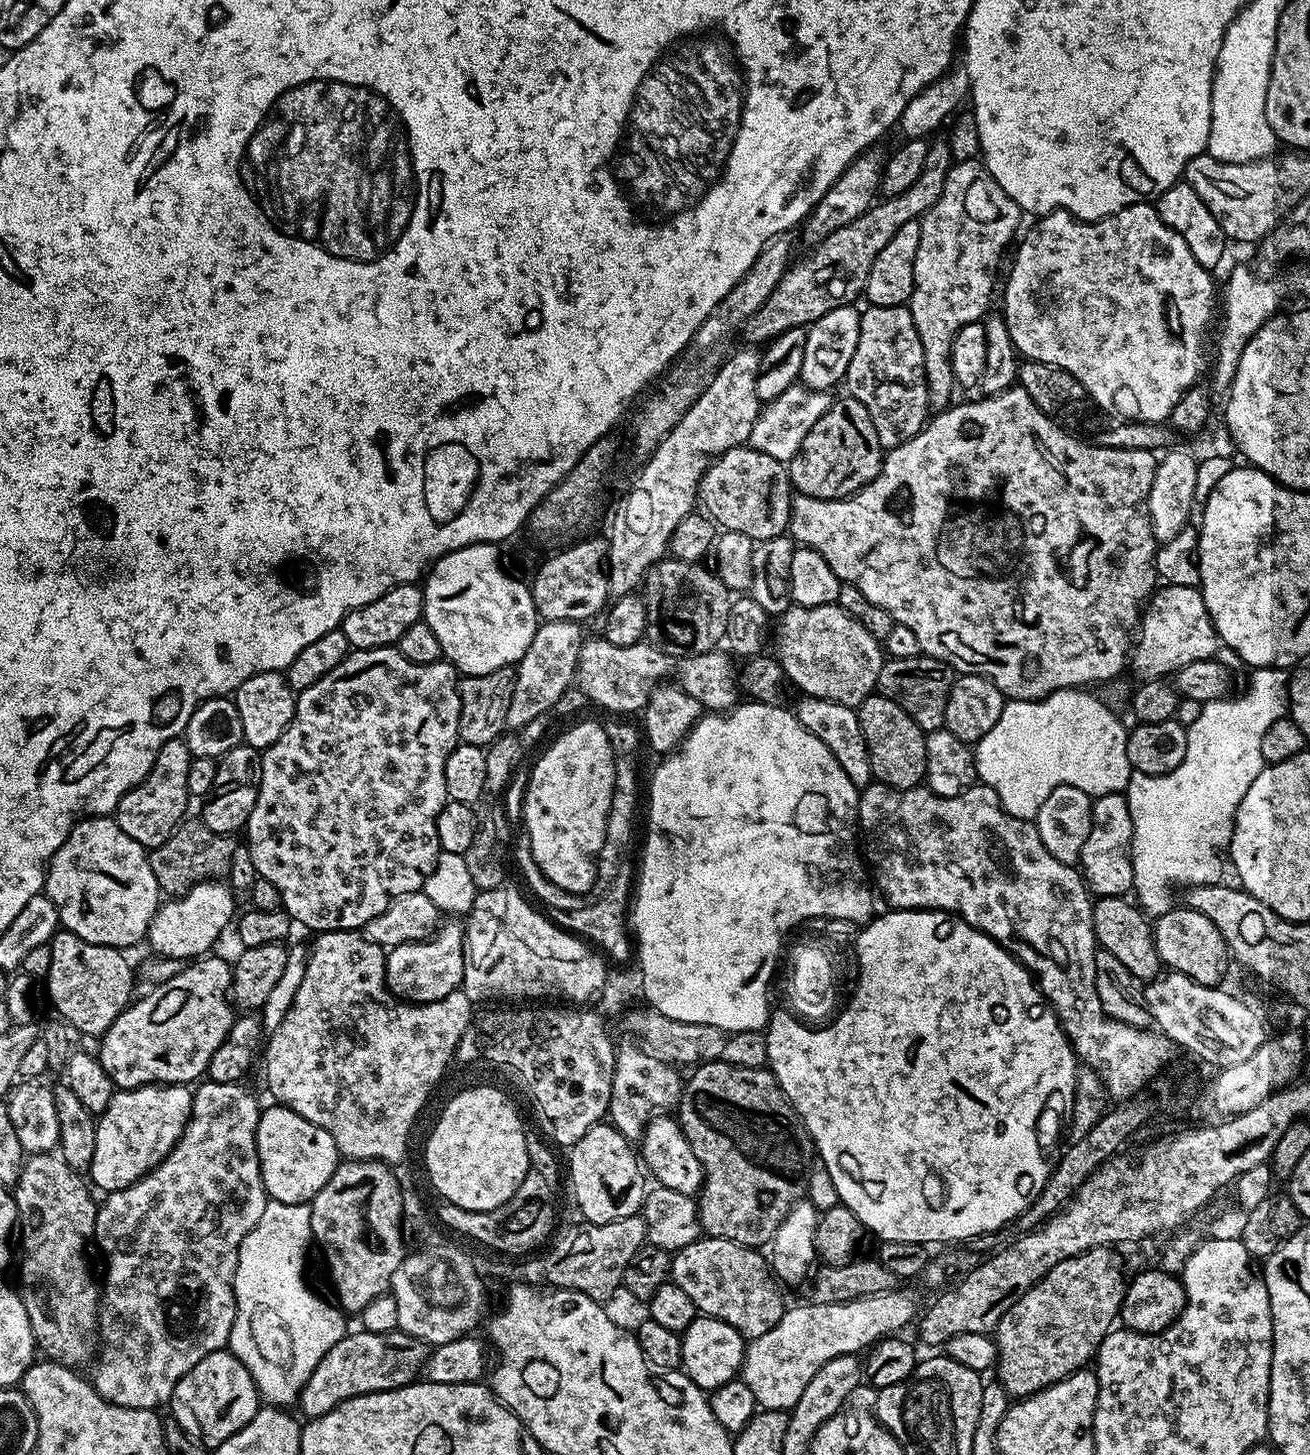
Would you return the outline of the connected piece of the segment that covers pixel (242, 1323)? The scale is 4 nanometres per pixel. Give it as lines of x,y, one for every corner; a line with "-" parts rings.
269,1200
266,1210
262,1210
262,1218
258,1218
258,1226
254,1226
254,1230
242,1238
232,1283
236,1317
230,1330
227,1351
234,1353
238,1362
250,1370
250,1378
254,1378
261,1401
265,1405
283,1409
299,1401
306,1382
310,1382
310,1374
314,1374
314,1366
318,1366
318,1362
322,1362
322,1358
326,1358
326,1354
330,1354
332,1347
346,1334
345,1315
331,1303
328,1305
322,1297
315,1296
311,1286
304,1281
304,1259
308,1256
308,1244
310,1248
313,1243
311,1213
308,1204

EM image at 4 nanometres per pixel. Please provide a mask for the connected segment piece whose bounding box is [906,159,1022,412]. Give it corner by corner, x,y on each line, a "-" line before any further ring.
975,159
957,160
953,163
951,170
946,174
946,186
942,190
942,198
938,198
938,202
934,202
934,206
920,220
918,254
914,258
914,287
912,287
912,296
909,298
906,306
912,312
914,326
918,330
918,338
922,342
922,358
924,359
924,373
926,374
928,404
931,411
944,411
953,401
954,397
952,397
952,394
957,387
954,370
950,362
954,338
958,334
958,330
962,330
962,326
970,326
983,321
989,315
988,303
992,300
992,283
996,280
996,267
999,266
1000,255
1003,254
1004,247
1011,242
1012,235
1016,231
1018,231
1017,233
1021,231
1020,219
1022,219
1022,213
1014,202
1014,198
1010,198
1010,194
1006,194
1006,190
1002,190
1002,186
998,186
998,182
994,182
994,178
988,172
988,169
984,167
983,163
979,159

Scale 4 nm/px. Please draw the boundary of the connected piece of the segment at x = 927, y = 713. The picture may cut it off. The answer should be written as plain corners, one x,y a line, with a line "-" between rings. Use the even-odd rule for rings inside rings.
921,654
914,658
885,659
876,686
879,695
890,698
890,702
898,702
898,706
902,706
902,710
906,710
927,734
944,728
946,702
956,677
957,673
946,662

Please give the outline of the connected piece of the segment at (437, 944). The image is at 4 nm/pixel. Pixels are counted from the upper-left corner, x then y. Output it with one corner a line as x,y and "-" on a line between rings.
452,918
447,922
441,923
437,927
435,933
428,937
427,940
415,940
409,944
403,944
397,948
389,948
386,952
386,959
384,961
384,980
388,983
388,990
401,1002
407,1002
410,1004
429,1004
430,1002
438,1002
442,998
446,998
446,994
457,991
463,985
464,982
464,925
459,919

